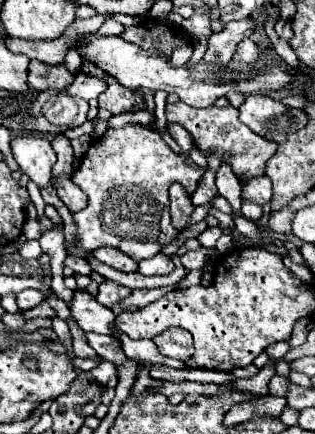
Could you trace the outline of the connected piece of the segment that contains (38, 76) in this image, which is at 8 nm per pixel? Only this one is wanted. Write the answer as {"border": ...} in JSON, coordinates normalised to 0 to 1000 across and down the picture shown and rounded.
{"border":[[[95,138],[95,161],[89,161],[89,198],[102,207],[178,207],[197,212],[216,189],[229,189],[229,175],[203,147],[190,152],[152,152],[140,143]]]}

